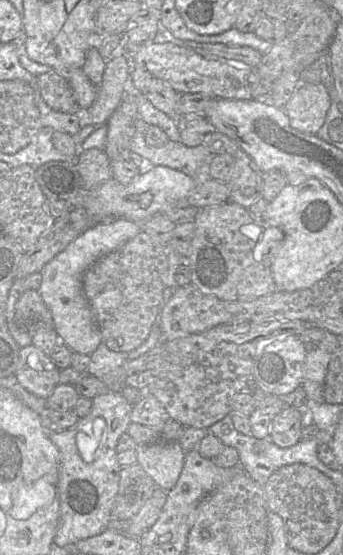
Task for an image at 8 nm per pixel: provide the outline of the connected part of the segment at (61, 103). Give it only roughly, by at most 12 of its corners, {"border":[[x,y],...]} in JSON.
{"border":[[65,74],[37,76],[44,102],[54,111],[78,112],[75,92]]}

